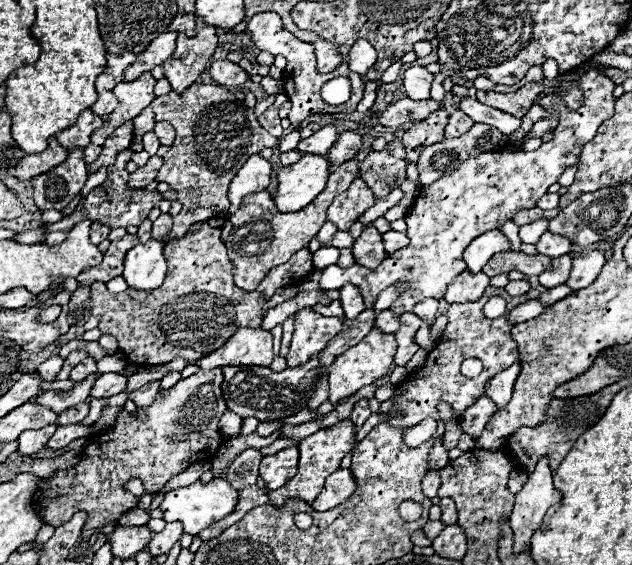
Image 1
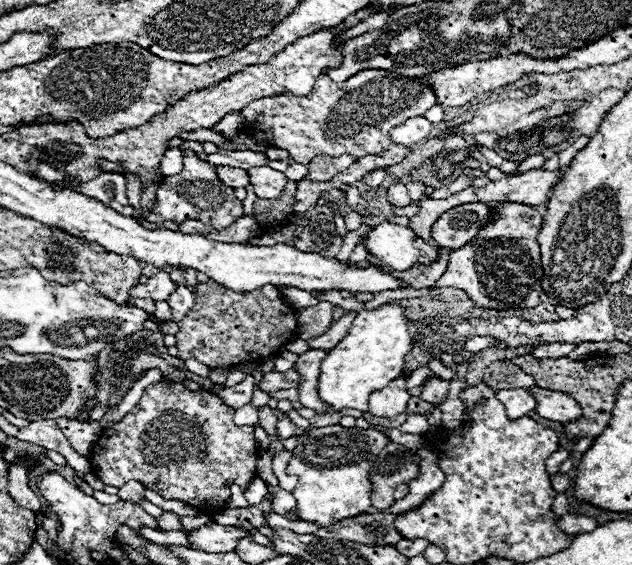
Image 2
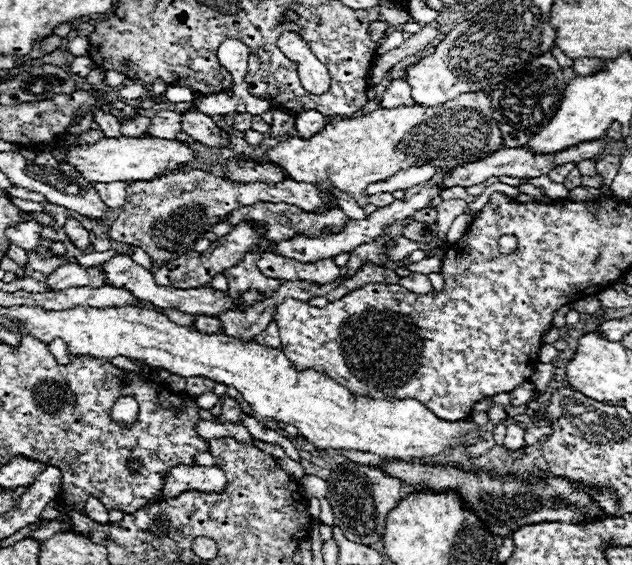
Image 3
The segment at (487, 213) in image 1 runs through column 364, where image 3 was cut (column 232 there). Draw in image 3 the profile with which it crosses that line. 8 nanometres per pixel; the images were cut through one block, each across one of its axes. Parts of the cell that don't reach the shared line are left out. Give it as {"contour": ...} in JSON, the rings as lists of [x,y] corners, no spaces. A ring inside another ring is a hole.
{"contour":[[[256,248],[254,252],[248,252],[244,256],[244,262],[240,262],[240,266],[234,266],[232,270],[224,272],[230,286],[228,294],[234,304],[240,306],[240,298],[246,290],[258,290],[260,294],[264,294],[264,298],[270,298],[280,288],[282,282],[278,278],[266,278],[260,272],[258,268],[260,258],[262,258],[262,250]]]}

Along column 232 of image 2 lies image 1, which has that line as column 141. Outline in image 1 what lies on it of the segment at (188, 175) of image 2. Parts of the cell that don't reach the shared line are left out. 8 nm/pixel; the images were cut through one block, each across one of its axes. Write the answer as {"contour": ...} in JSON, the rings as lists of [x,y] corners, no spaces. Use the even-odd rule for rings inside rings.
{"contour":[[[124,150],[118,154],[118,160],[108,168],[108,178],[104,184],[100,184],[98,188],[94,188],[82,202],[80,206],[76,206],[76,210],[62,218],[60,222],[54,222],[54,224],[44,224],[44,230],[46,230],[46,238],[42,244],[46,246],[56,246],[60,242],[64,242],[64,238],[68,236],[68,230],[78,224],[80,220],[92,220],[92,222],[100,222],[100,224],[106,224],[110,228],[126,228],[126,226],[140,226],[140,222],[144,218],[148,218],[148,212],[158,206],[158,202],[162,200],[162,194],[160,192],[138,192],[138,190],[128,190],[126,188],[126,180],[128,180],[128,172],[126,172],[126,164],[132,160],[132,152],[130,150]]]}

